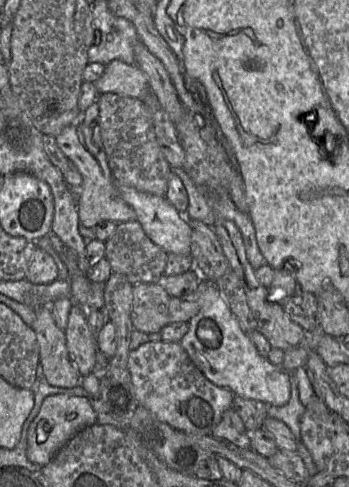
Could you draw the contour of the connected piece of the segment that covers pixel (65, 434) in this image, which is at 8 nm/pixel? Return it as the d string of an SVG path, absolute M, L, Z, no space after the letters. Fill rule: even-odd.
M66 394L47 396L28 429L27 458L43 468L75 434L96 423L96 412L86 397Z

